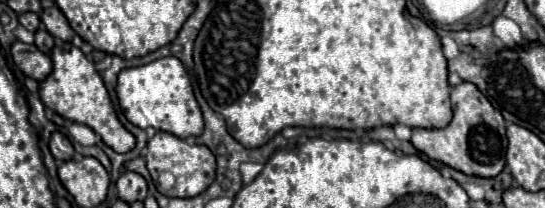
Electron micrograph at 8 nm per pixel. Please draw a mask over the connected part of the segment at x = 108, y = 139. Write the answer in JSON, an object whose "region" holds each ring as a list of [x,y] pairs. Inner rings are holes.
{"region":[[[57,41],[55,47],[51,49],[51,61],[53,61],[53,71],[43,81],[39,81],[39,97],[45,103],[45,107],[53,109],[55,113],[75,123],[89,125],[103,139],[103,143],[115,149],[117,153],[131,151],[135,147],[135,137],[119,123],[109,93],[103,85],[103,79],[97,73],[95,65],[83,55],[83,51],[73,43]]]}

